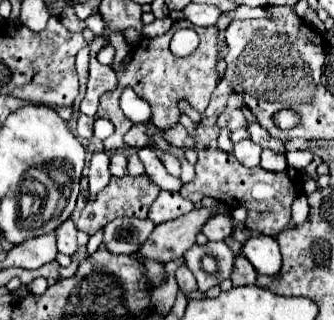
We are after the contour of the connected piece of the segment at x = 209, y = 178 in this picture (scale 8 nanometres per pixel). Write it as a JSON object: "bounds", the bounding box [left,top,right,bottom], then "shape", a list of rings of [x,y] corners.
{"bounds":[180,149,302,237],"shape":[[[200,149],[196,161],[196,179],[186,183],[180,193],[190,201],[200,201],[202,197],[210,195],[230,207],[242,205],[248,209],[246,225],[252,227],[252,231],[276,237],[290,225],[290,205],[302,193],[302,183],[298,171],[292,167],[280,173],[270,173],[262,167],[248,169],[240,165],[232,153],[222,149]]]}

